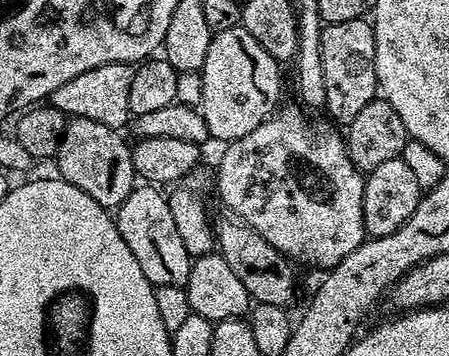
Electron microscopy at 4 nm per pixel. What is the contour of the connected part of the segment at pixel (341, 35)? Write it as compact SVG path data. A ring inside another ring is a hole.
M359 17L347 23L325 25L322 31L322 67L326 74L324 109L337 126L347 127L366 103L377 100L376 36L372 26L371 20Z

